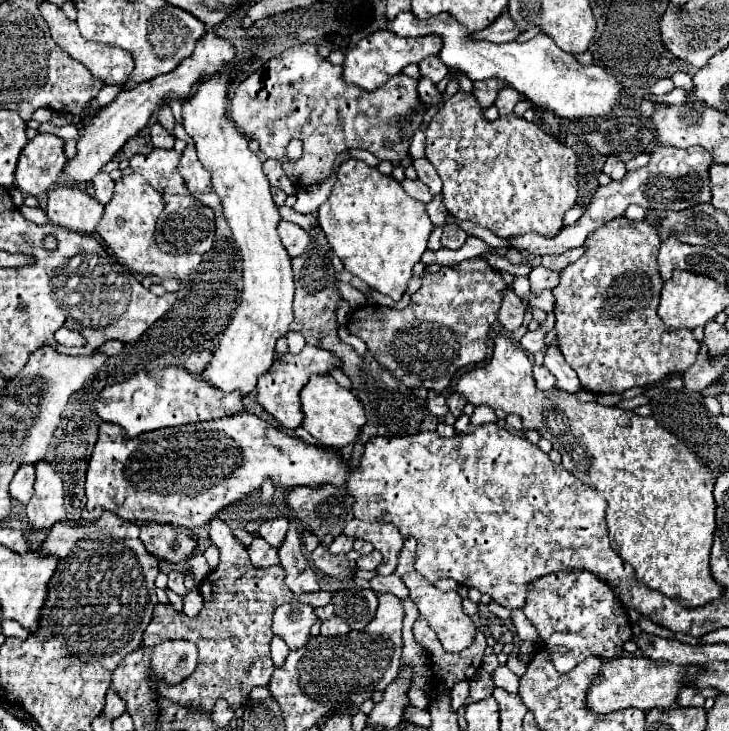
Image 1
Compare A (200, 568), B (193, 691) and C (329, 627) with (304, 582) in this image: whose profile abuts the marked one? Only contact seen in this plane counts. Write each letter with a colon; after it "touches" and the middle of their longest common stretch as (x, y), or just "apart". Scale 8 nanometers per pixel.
A: apart
B: touches (288, 586)
C: apart

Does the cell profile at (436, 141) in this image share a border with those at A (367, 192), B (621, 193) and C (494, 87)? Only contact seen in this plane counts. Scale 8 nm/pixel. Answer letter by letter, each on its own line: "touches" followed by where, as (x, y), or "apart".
A: apart
B: touches (537, 233)
C: touches (477, 101)

